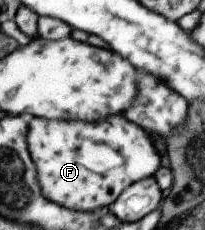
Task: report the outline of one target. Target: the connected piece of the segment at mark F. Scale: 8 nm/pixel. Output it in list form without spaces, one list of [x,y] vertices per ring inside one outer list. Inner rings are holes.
[[[106,116],[90,124],[82,120],[32,118],[27,148],[32,148],[37,181],[48,192],[47,199],[75,211],[108,207],[127,186],[152,177],[160,167],[150,138],[122,116]]]

